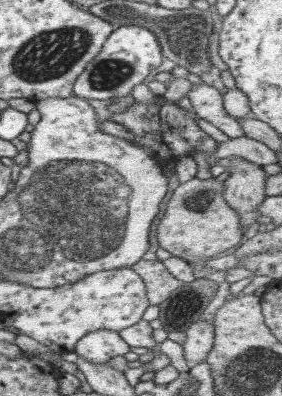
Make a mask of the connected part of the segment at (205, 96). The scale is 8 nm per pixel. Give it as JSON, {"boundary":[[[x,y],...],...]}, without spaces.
{"boundary":[[[204,83],[192,84],[188,95],[192,107],[198,117],[205,119],[220,129],[229,139],[246,137],[239,121],[236,121],[223,106],[223,96],[212,85]]]}

